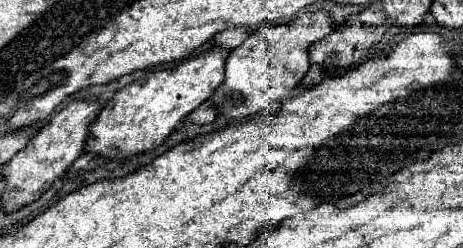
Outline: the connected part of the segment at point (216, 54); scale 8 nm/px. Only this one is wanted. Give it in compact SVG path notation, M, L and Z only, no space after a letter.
M212 46L190 60L158 70L146 70L140 80L124 86L114 94L112 100L106 102L106 106L90 126L86 152L124 160L132 154L148 152L160 146L168 138L168 134L174 132L178 124L202 102L206 102L224 82L224 62L228 54L228 48Z

